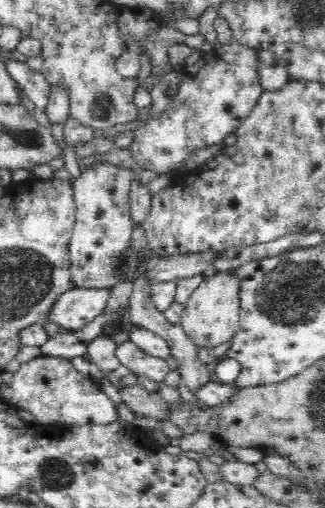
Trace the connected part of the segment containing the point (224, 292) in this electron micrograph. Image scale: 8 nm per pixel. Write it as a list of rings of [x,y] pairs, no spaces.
[[[235,269],[215,272],[204,279],[184,303],[180,321],[184,332],[198,348],[219,346],[234,338],[240,327],[240,292],[243,285],[240,273]]]

